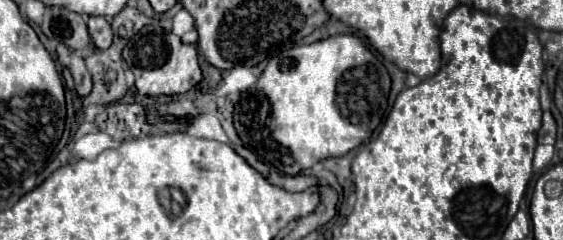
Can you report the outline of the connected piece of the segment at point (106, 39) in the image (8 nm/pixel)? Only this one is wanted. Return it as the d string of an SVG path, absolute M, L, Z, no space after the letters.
M91 17L89 19L89 35L91 35L97 49L109 49L109 45L113 43L111 25L103 17Z

